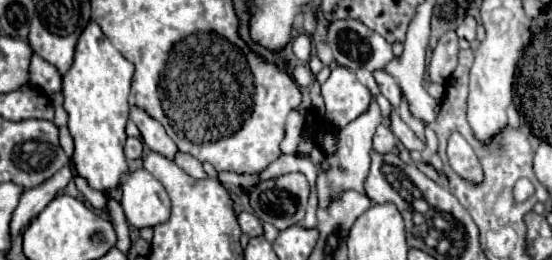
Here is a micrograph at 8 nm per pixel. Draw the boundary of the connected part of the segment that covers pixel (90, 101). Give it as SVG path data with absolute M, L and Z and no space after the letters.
M90 19L86 29L82 31L76 43L76 55L70 71L62 77L62 93L64 93L64 109L68 113L68 129L74 139L74 165L78 175L86 177L90 187L96 191L110 191L120 183L120 177L128 171L128 163L122 151L122 143L126 141L124 125L128 121L128 93L130 93L130 79L134 75L134 65L126 61L104 35L100 25Z

